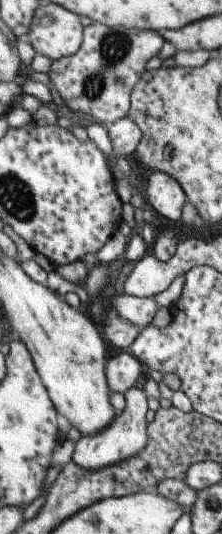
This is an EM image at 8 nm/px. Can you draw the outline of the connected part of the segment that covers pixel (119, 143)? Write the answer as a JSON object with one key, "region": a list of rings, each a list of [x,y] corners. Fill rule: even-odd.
{"region":[[[126,116],[124,119],[115,121],[108,129],[116,159],[122,157],[126,159],[135,158],[138,144],[144,135],[140,125],[134,119]]]}

